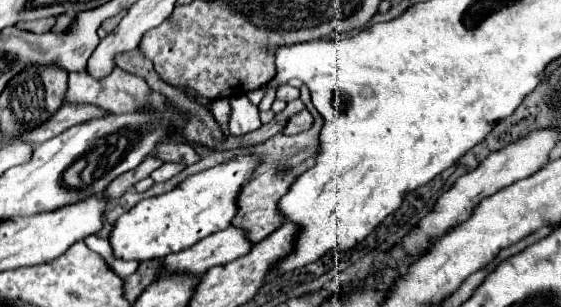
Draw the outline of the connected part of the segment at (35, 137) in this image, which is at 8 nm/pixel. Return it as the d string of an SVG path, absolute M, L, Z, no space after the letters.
M65 104L45 124L23 134L21 140L31 144L41 144L53 136L59 136L67 128L73 128L75 124L95 120L95 116L107 116L107 112L103 112L101 108L93 108L93 104Z

